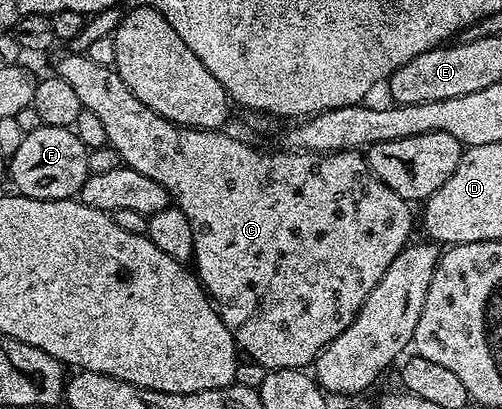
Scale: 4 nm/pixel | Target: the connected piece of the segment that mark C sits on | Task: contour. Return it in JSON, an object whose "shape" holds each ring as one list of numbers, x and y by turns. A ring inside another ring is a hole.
{"shape":[[69,52,58,62,55,75,63,78,63,82,74,88,82,108,91,110,91,114,103,122,107,130,108,145,114,148,121,156,121,163,126,168,139,170,139,174,147,174,147,178,159,182,163,190,170,194,172,203,183,214,187,214,187,222,191,222,191,234,195,234,195,250,193,251,192,263,197,264,195,275,201,281,206,292,209,293,214,305,219,309,221,320,227,326,234,341,242,353,245,352,257,364,262,364,262,369,274,368,300,368,308,369,316,361,317,355,323,351,339,334,343,334,353,320,357,319,365,300,371,292,379,286,383,274,387,274,387,268,391,262,410,243,409,235,413,232,413,212,410,201,405,200,395,190,388,188,371,169,368,159,360,151,356,152,303,152,300,150,280,150,281,152,260,152,233,136,224,136,221,130,207,128,185,128,182,124,173,124,167,118,155,114,151,106,143,106,135,94,119,78,116,68,99,66,91,62,87,54]]}

